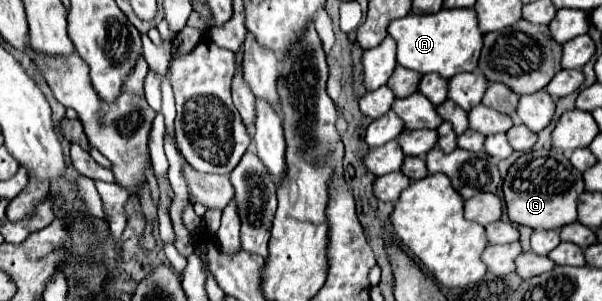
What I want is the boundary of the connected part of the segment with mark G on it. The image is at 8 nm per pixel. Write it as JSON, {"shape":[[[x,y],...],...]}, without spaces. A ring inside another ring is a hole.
{"shape":[[[532,150],[528,154],[522,154],[510,166],[504,180],[508,218],[518,226],[530,226],[534,230],[554,230],[576,222],[576,206],[582,192],[582,174],[570,164],[570,160],[562,152],[556,150]]]}

